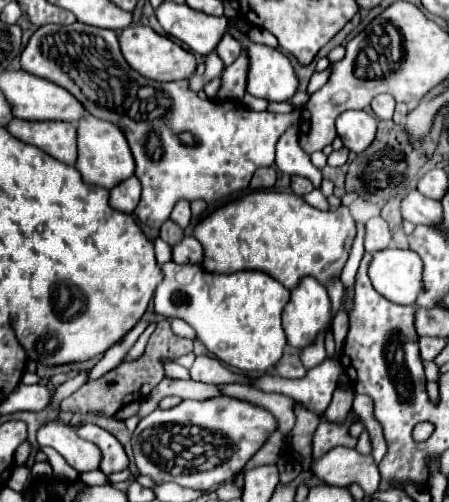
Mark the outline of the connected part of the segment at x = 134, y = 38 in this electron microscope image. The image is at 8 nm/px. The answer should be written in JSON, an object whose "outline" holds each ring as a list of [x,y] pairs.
{"outline":[[[131,25],[127,29],[123,29],[123,33],[119,35],[119,45],[123,51],[123,57],[127,59],[127,63],[139,71],[143,77],[153,79],[153,81],[177,81],[177,79],[189,79],[195,69],[195,57],[191,51],[183,49],[181,45],[177,45],[175,41],[171,41],[165,35],[155,33],[151,27],[143,27],[143,25]]]}

